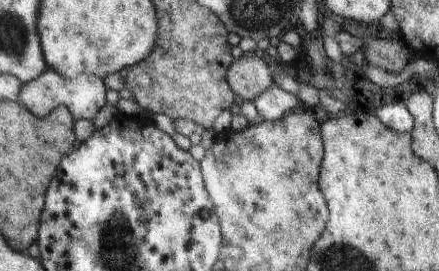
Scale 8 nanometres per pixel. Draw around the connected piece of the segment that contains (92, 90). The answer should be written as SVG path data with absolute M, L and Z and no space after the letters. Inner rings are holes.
M51 68L45 70L36 80L22 84L19 94L19 102L23 102L24 106L36 115L38 118L48 116L57 106L65 106L74 121L77 120L93 120L97 112L105 106L106 88L103 79L93 74L78 75L77 78L65 78Z

